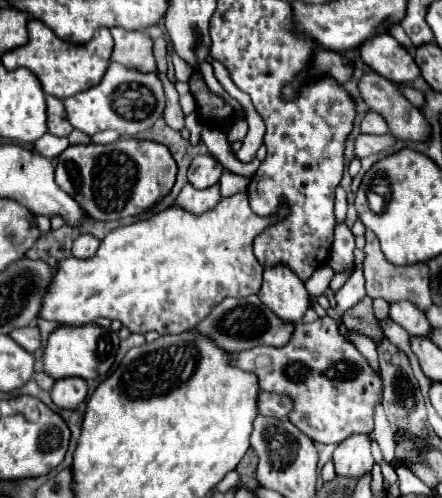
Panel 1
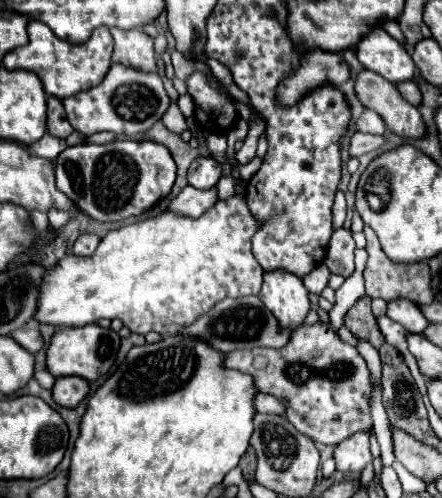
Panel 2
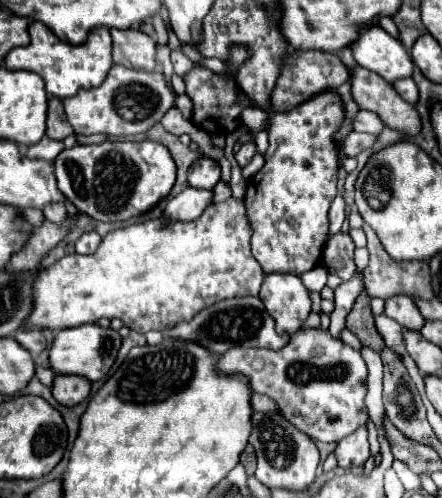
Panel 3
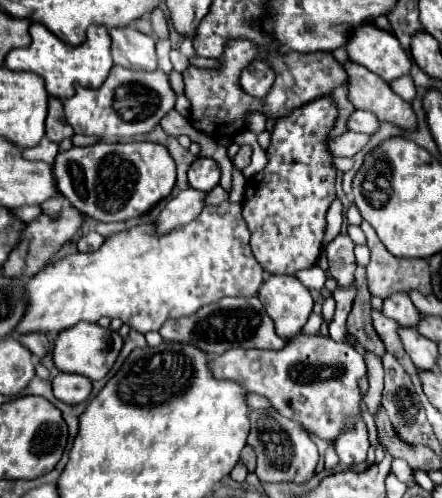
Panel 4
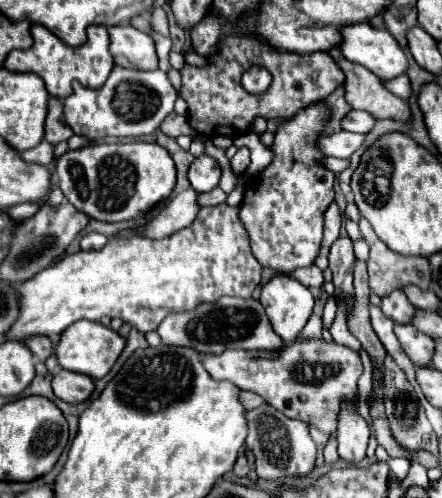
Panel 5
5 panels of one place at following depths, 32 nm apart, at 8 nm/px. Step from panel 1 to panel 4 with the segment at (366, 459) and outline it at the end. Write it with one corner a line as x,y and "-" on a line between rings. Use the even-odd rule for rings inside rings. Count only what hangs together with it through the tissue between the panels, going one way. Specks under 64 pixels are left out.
356,420
352,428
344,430
336,440
336,452
340,456
340,462
346,466
354,466
366,460
368,452
368,428
364,420

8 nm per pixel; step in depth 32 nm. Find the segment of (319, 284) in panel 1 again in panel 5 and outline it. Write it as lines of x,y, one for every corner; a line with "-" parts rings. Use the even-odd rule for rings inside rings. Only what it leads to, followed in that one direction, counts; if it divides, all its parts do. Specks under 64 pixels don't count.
318,266
298,268
296,272
290,272
290,276
300,280
304,286
322,286
324,284
324,276
322,276
322,270

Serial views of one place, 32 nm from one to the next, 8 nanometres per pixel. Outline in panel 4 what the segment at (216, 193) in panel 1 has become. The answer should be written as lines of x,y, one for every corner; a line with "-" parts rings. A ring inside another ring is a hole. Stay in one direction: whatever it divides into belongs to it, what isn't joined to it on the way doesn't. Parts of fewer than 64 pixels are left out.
194,188
182,190
176,198
172,198
166,204
166,208
154,220
154,232
168,234
178,226
190,224
204,208
204,196
206,196
206,192
196,192

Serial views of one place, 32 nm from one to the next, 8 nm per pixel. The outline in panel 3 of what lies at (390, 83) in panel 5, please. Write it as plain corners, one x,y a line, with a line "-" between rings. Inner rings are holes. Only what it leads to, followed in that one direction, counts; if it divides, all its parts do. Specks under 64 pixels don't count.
412,78
396,80
392,86
396,88
396,92
398,92
406,102
416,104
416,100
418,100
418,88
416,88
416,84
414,84
414,80
412,80

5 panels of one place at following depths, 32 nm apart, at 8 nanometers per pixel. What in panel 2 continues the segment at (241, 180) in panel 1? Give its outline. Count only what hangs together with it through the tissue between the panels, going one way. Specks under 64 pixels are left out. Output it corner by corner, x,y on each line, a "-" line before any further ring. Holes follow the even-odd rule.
222,176
218,180
218,200
226,200
234,194
234,180
232,176

